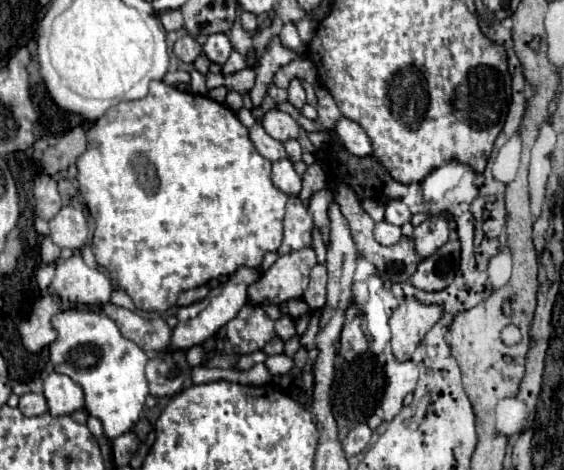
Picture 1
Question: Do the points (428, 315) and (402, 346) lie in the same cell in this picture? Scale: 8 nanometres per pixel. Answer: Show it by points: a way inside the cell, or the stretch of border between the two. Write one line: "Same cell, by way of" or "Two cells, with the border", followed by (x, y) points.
Same cell, by way of (412, 333)

